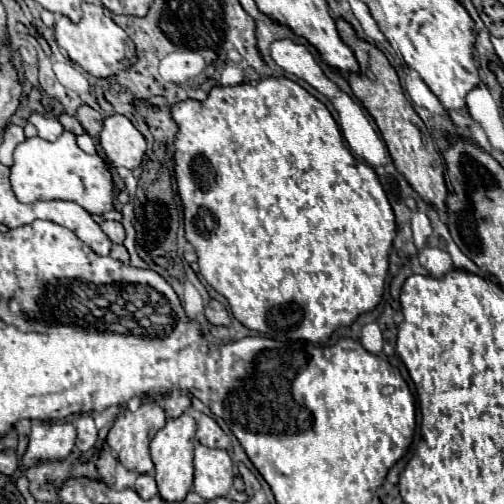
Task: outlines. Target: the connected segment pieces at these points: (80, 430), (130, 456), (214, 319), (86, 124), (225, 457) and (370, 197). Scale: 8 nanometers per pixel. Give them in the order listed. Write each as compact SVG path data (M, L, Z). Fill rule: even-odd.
M81 414L75 420L75 430L77 430L77 448L81 452L87 452L97 440L97 428L93 424L91 414Z
M145 402L135 412L123 412L117 416L113 428L107 434L107 444L117 452L119 462L137 474L151 474L153 472L153 460L149 456L149 442L157 430L165 426L165 410L155 402Z
M211 300L209 306L205 308L205 318L211 322L211 324L221 324L221 326L231 326L229 322L229 314L225 310L225 306L217 300Z
M83 104L83 106L77 110L77 120L79 120L81 126L85 128L85 132L97 142L97 140L99 140L99 132L101 132L101 128L103 128L103 116L101 116L97 110L93 110L91 106Z
M195 442L195 492L203 498L225 496L233 486L233 462L225 450Z
M259 78L255 84L243 82L237 86L215 86L203 102L179 102L173 106L173 118L179 124L175 140L175 176L185 206L185 238L195 246L199 272L229 300L231 312L241 324L275 340L307 340L313 344L325 344L337 328L351 326L359 314L365 314L379 304L387 276L387 254L395 238L395 216L375 170L351 154L337 122L323 102L289 78Z

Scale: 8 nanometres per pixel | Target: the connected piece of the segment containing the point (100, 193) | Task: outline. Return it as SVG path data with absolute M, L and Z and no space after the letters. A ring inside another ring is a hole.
M63 132L55 142L29 138L15 148L11 166L11 186L19 202L31 204L37 200L73 200L89 214L105 214L113 210L115 182L109 166L99 154L83 152L73 132Z

